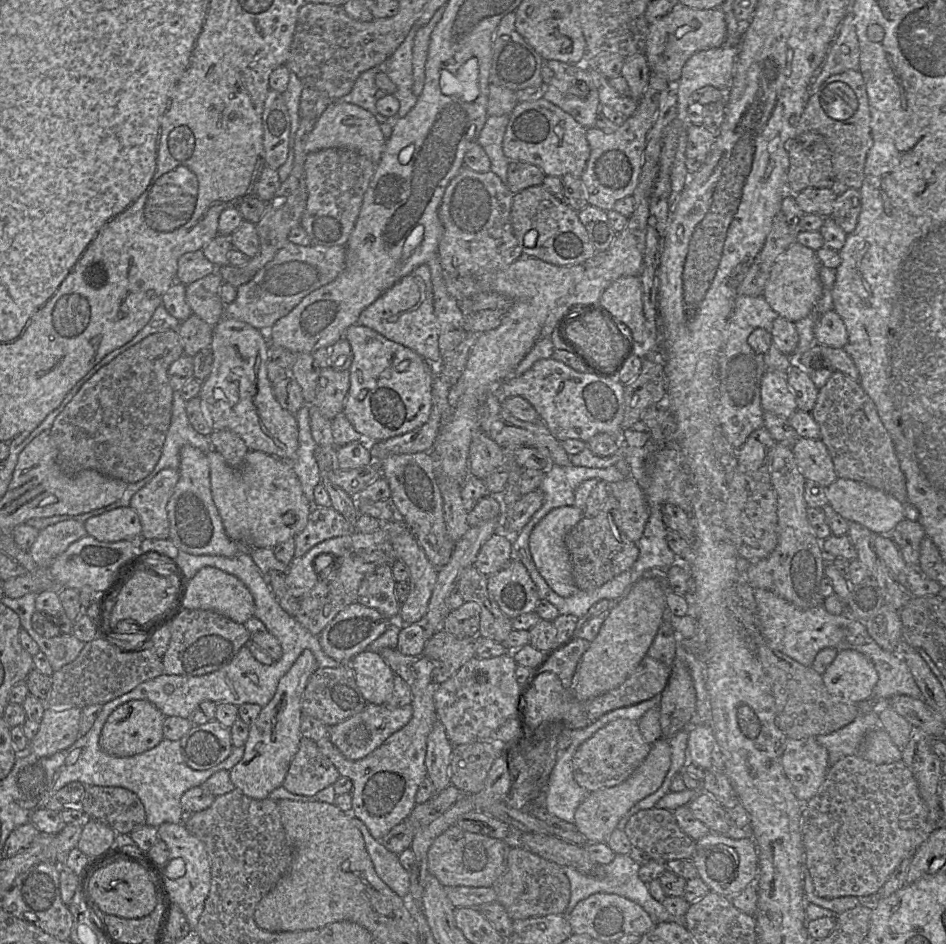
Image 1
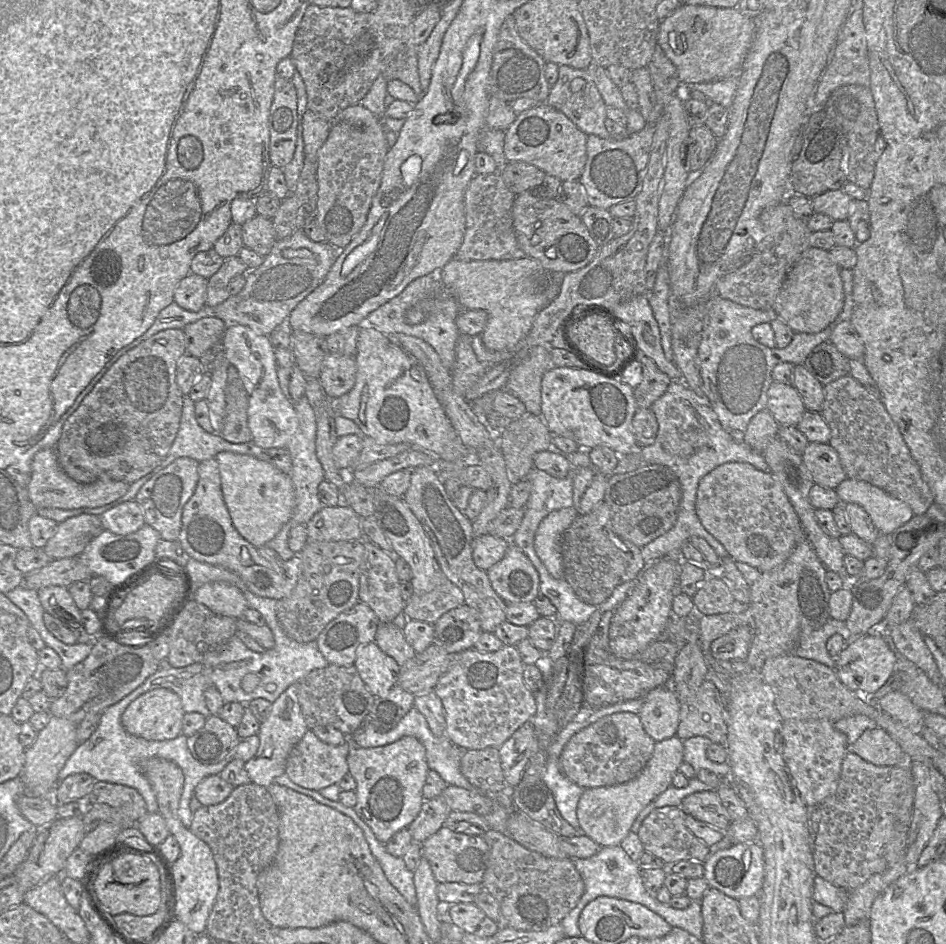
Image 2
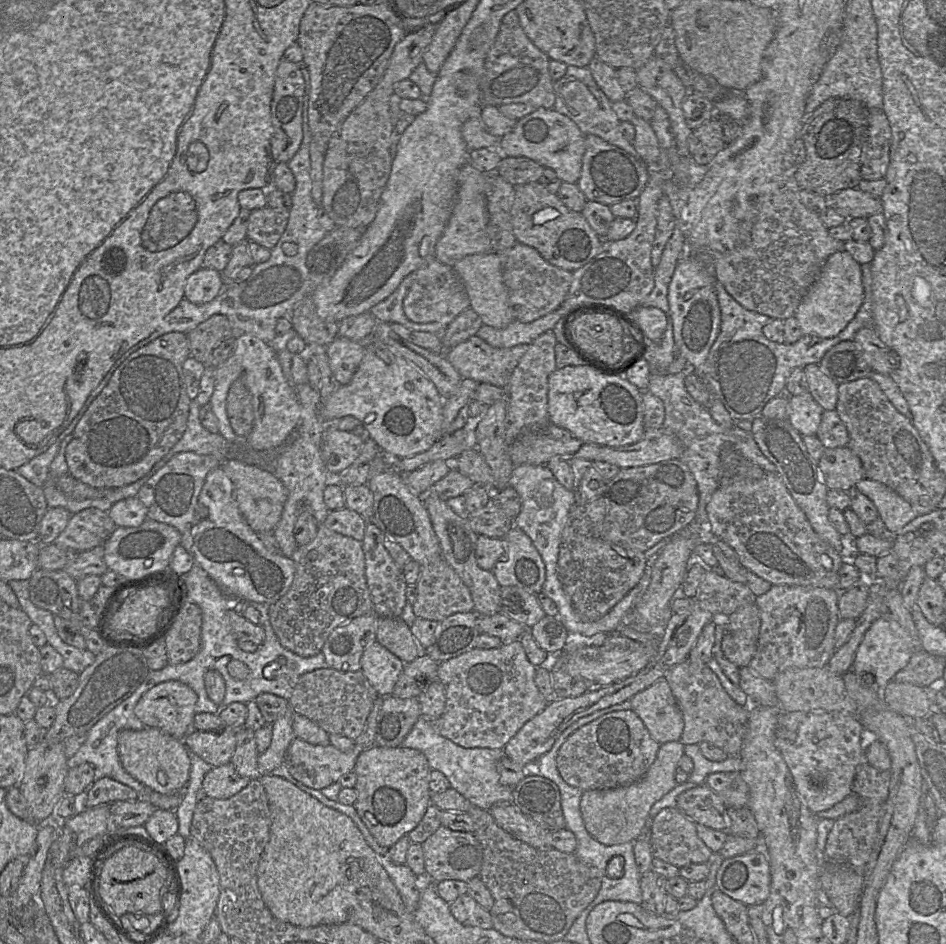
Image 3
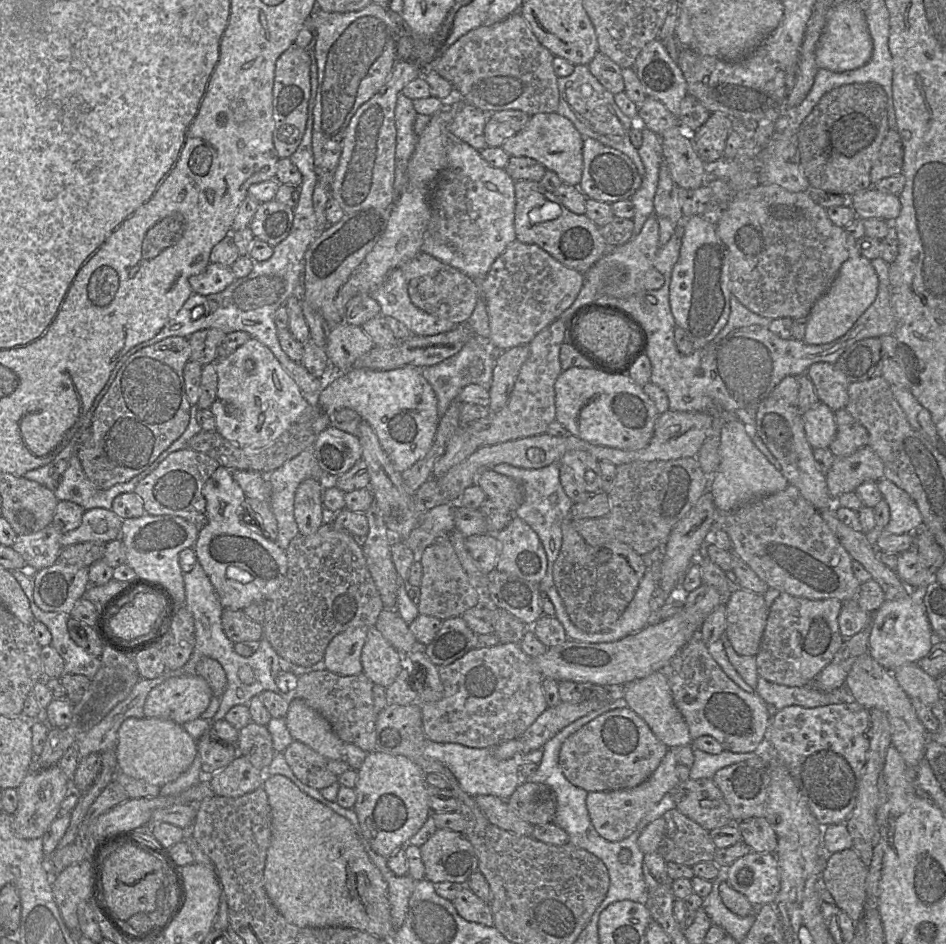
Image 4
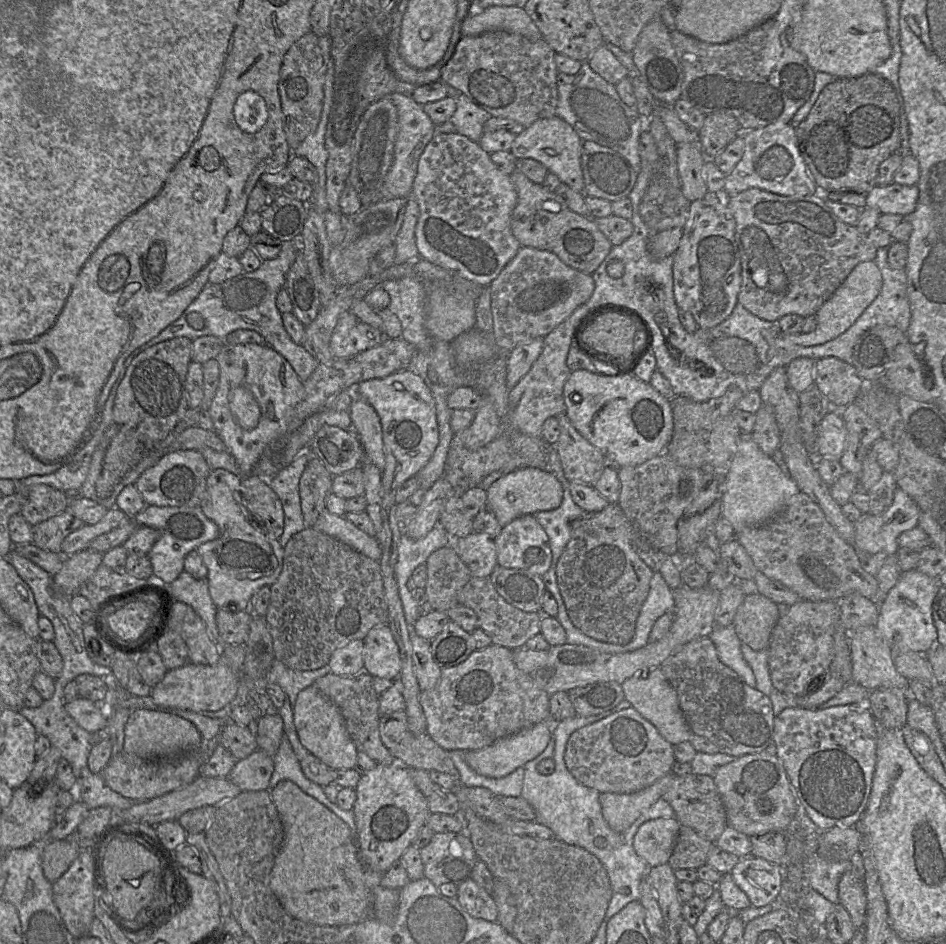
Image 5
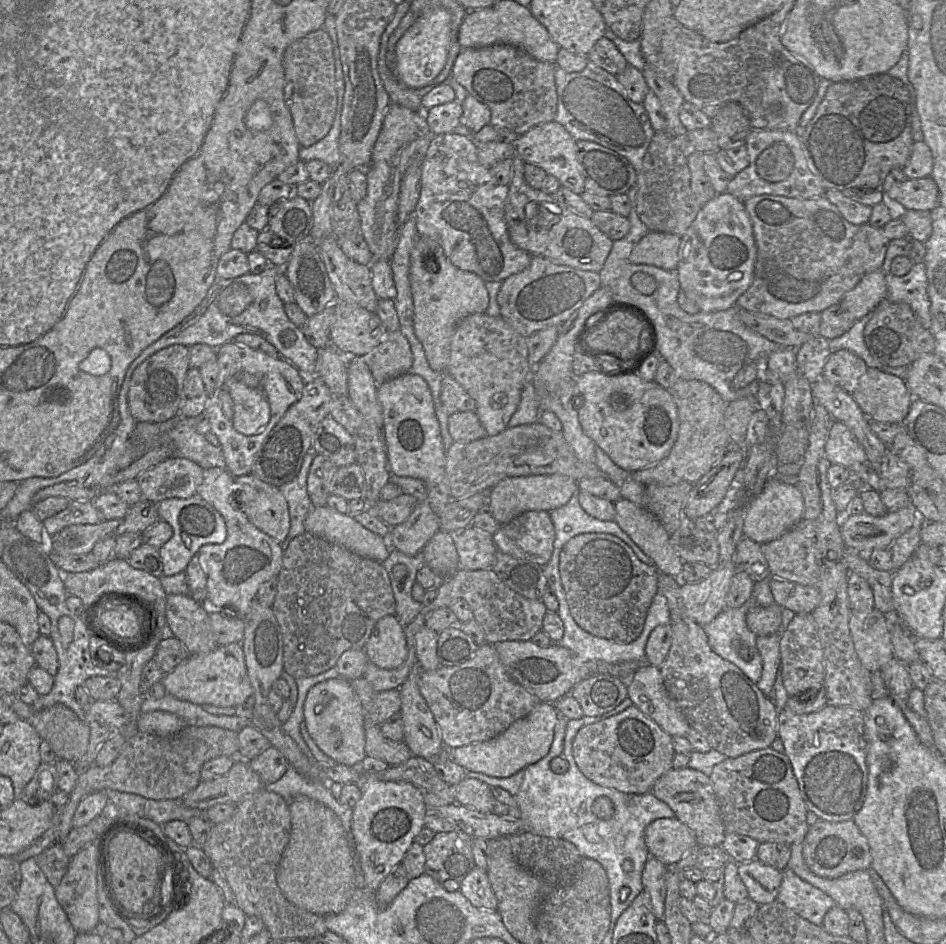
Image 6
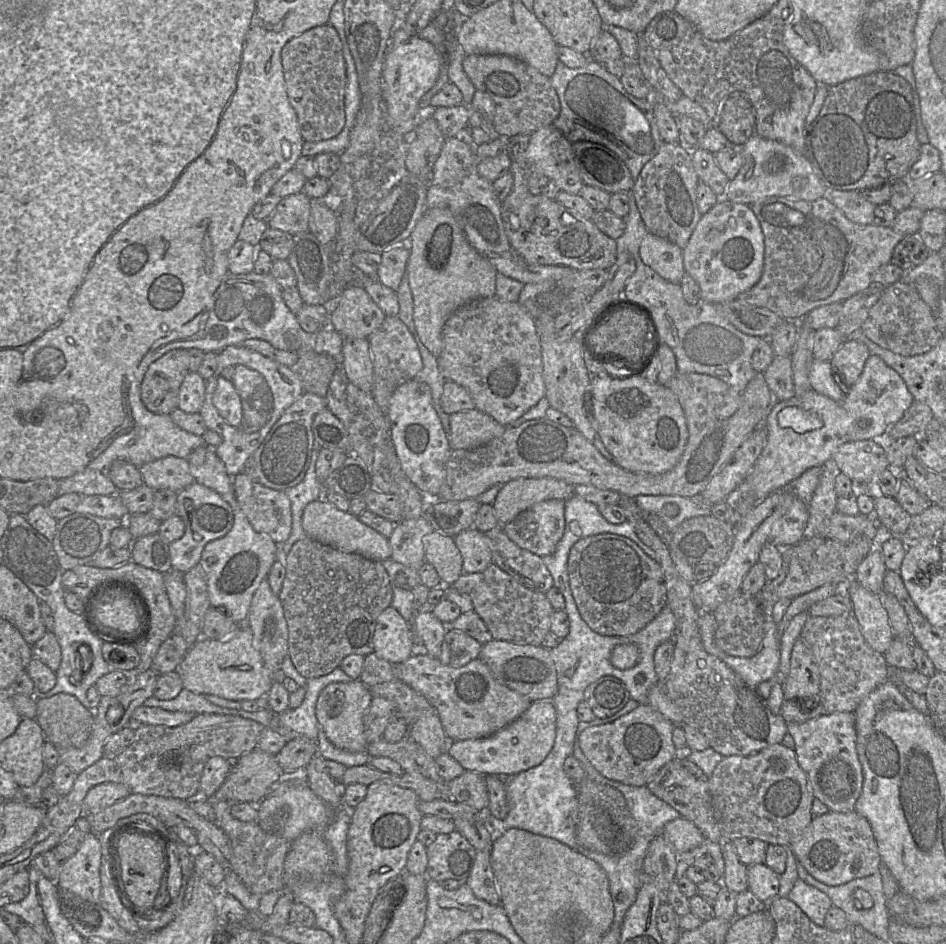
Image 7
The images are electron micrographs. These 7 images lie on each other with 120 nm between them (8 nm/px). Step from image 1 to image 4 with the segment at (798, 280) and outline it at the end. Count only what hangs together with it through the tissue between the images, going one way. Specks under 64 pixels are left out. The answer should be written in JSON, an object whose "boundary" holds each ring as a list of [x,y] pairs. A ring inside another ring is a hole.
{"boundary":[[[853,256],[846,260],[828,291],[813,305],[807,316],[803,342],[809,345],[830,343],[843,336],[874,302],[879,279],[869,259]]]}

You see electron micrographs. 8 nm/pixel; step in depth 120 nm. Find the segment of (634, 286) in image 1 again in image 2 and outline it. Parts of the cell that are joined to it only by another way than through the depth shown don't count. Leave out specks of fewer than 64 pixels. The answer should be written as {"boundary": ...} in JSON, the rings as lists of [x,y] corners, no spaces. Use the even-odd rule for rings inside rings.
{"boundary":[[[643,294],[634,296],[615,305],[612,310],[618,318],[629,325],[640,352],[651,358],[671,380],[685,385],[681,370],[664,355],[659,326],[647,297]]]}

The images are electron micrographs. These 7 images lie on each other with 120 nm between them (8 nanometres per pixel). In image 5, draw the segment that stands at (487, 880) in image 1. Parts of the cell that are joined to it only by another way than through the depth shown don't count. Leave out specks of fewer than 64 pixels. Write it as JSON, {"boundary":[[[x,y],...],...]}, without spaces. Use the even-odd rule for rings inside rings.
{"boundary":[[[466,832],[435,833],[428,845],[420,849],[424,867],[424,877],[437,888],[444,883],[456,886],[471,878],[472,870],[477,862],[477,855]]]}

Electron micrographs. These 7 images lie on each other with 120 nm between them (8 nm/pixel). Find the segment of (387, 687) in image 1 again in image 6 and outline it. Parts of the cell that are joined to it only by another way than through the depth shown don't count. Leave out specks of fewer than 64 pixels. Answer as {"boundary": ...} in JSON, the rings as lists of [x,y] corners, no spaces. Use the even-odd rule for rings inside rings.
{"boundary":[[[395,615],[378,620],[364,650],[368,660],[382,669],[396,669],[405,663],[408,650],[404,627]]]}

